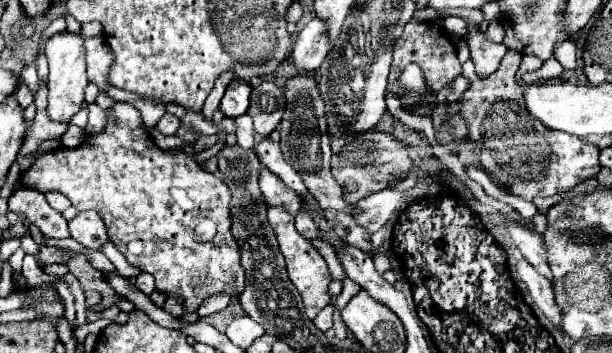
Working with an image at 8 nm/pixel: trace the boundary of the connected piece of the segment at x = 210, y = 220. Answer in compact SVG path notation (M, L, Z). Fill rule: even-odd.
M115 102L107 126L77 148L53 150L35 158L33 166L23 172L21 184L37 192L61 192L79 210L95 210L105 226L109 240L121 250L129 264L155 278L155 288L171 298L179 298L187 314L197 312L199 306L215 294L229 294L239 298L245 290L245 270L241 266L241 246L231 234L231 190L229 186L203 172L197 162L183 150L161 150L151 140L141 112L129 102Z

